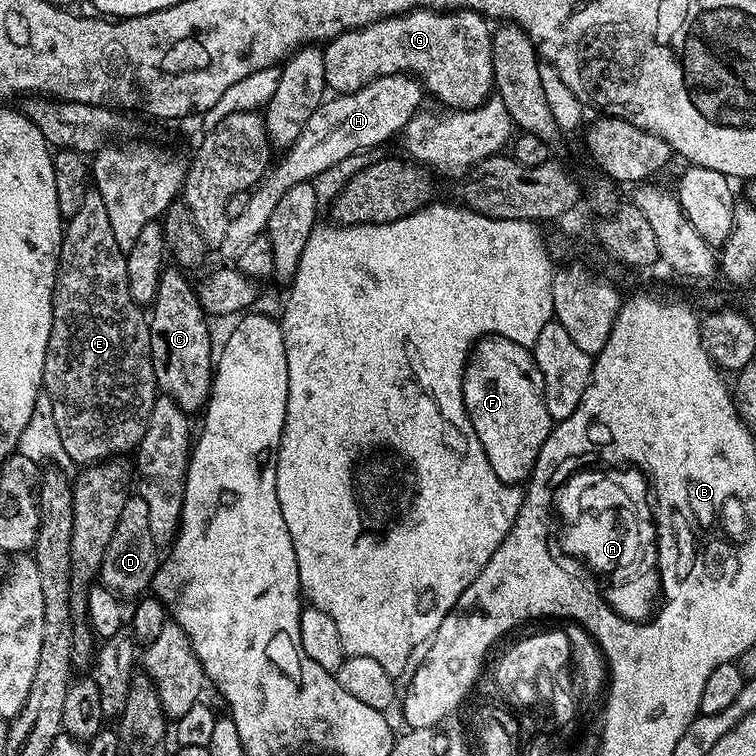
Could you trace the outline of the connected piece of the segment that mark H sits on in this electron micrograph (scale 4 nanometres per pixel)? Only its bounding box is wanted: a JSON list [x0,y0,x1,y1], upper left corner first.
[219,73,424,261]

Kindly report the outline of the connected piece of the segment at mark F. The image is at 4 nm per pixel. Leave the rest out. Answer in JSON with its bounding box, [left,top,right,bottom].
[462,336,554,485]

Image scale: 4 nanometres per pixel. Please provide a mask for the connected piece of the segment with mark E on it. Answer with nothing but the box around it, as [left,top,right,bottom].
[43,190,158,466]

